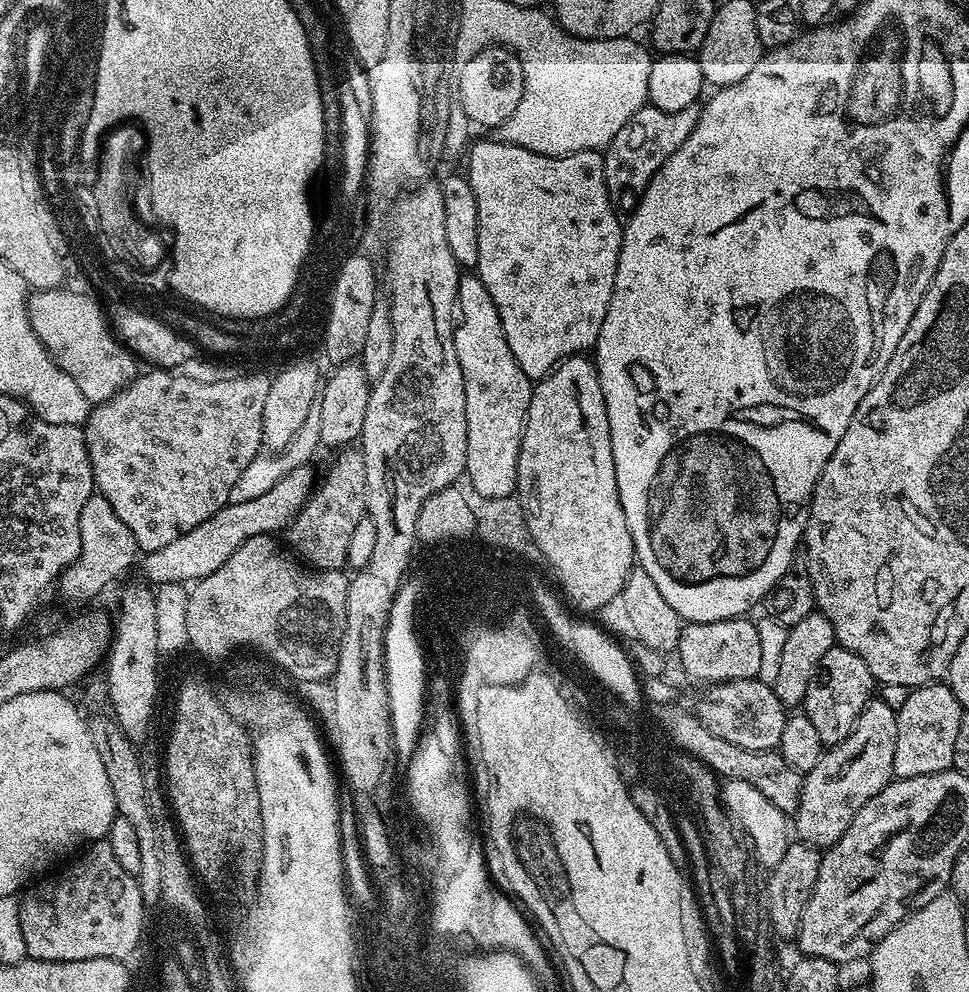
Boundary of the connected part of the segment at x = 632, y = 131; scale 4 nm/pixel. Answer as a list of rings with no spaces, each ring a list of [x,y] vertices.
[[[699,103],[686,106],[686,110],[667,112],[651,106],[638,109],[634,118],[614,134],[608,147],[603,149],[604,181],[612,207],[620,214],[631,214],[636,209],[640,195],[646,190],[648,183],[654,178],[661,166],[690,138],[694,126],[700,117],[701,105]]]

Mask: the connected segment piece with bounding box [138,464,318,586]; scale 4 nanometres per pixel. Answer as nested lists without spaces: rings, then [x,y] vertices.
[[[299,464],[290,470],[266,494],[259,498],[250,498],[250,502],[229,503],[218,514],[210,514],[206,522],[194,526],[194,530],[186,530],[182,538],[174,538],[174,542],[162,546],[162,550],[143,553],[138,560],[138,569],[149,585],[162,584],[191,585],[193,582],[214,574],[246,542],[255,536],[282,533],[292,524],[295,517],[302,511],[303,506],[313,494],[313,489],[318,483],[318,476],[311,472],[308,464]]]

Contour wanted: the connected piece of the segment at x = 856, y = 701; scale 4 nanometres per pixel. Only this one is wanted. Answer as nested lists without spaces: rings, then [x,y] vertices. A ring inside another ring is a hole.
[[[839,646],[822,654],[822,658],[816,663],[814,678],[806,690],[802,712],[810,718],[810,722],[814,722],[818,738],[822,738],[825,746],[842,742],[852,733],[856,719],[860,717],[869,700],[873,699],[872,687],[874,681],[870,670],[866,662],[858,658],[858,654]]]

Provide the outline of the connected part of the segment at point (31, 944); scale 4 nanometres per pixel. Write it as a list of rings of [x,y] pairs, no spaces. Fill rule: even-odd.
[[[106,842],[89,843],[83,852],[84,857],[74,861],[57,878],[56,888],[32,886],[23,893],[20,900],[22,938],[26,938],[26,950],[31,959],[78,962],[88,958],[114,958],[127,961],[128,955],[140,944],[146,911],[139,879],[122,870],[118,858],[114,858],[114,850],[110,850]]]

